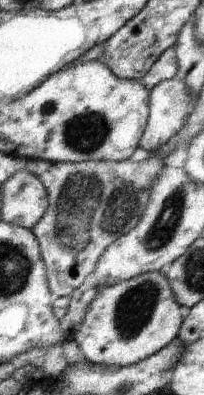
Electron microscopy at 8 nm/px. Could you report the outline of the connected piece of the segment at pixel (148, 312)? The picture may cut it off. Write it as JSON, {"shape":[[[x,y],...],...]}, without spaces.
{"shape":[[[161,271],[142,273],[122,283],[98,285],[95,288],[96,297],[92,299],[78,331],[74,331],[72,340],[90,363],[113,368],[132,366],[161,351],[178,337],[183,323],[182,305],[170,289],[170,279],[166,279],[166,275]]]}

